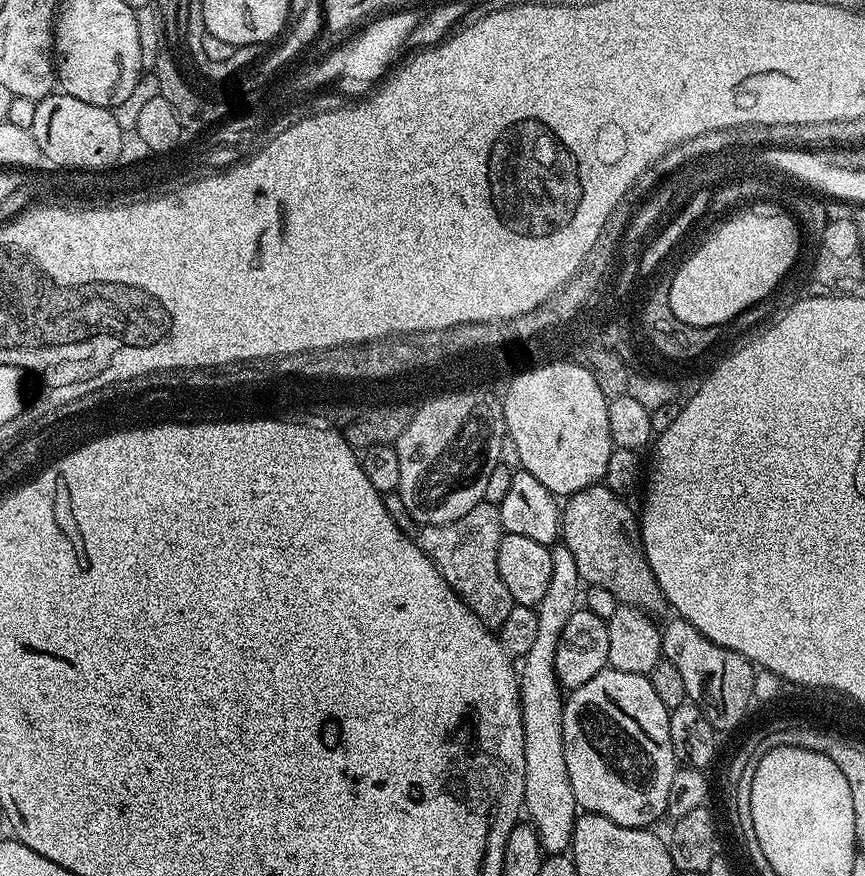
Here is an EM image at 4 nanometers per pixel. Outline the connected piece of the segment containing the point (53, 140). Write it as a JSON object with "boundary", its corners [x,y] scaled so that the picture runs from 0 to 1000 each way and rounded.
{"boundary":[[[60,105],[43,115],[39,144],[36,146],[37,155],[44,162],[50,182],[55,183],[57,188],[69,194],[120,194],[138,180],[141,174],[141,159],[143,152],[136,144],[133,129],[125,123],[105,121],[102,116],[76,108],[71,105]]]}

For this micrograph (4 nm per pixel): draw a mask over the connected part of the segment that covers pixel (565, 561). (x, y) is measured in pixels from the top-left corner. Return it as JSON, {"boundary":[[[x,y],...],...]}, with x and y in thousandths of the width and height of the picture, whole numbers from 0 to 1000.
{"boundary":[[[644,619],[637,622],[637,627],[636,670],[631,672],[631,679],[627,683],[627,687],[618,693],[622,705],[622,724],[617,724],[617,734],[613,737],[613,742],[605,745],[606,759],[602,757],[599,763],[601,809],[606,825],[606,855],[608,856],[608,902],[606,903],[605,926],[622,952],[625,969],[634,975],[652,975],[658,971],[661,962],[661,949],[666,942],[668,924],[664,902],[659,902],[659,884],[654,879],[654,861],[650,842],[650,815],[652,814],[653,796],[650,793],[647,781],[643,777],[640,747],[645,747],[645,728],[650,728],[650,719],[654,715],[654,710],[672,693],[673,663],[668,655],[668,642],[664,642],[664,632],[655,621]]]}

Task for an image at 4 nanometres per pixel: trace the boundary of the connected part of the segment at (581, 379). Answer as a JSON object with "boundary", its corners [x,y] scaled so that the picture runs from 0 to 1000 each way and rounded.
{"boundary":[[[634,414],[629,417],[625,425],[614,424],[612,428],[605,429],[601,425],[595,426],[591,430],[592,434],[587,438],[587,444],[580,447],[580,460],[583,463],[583,486],[585,495],[594,501],[595,508],[599,509],[599,523],[601,524],[600,533],[607,539],[617,541],[617,546],[622,546],[622,550],[627,550],[627,555],[631,555],[631,559],[636,559],[638,565],[644,568],[655,568],[662,566],[668,559],[680,557],[683,553],[692,553],[701,541],[701,527],[705,527],[705,518],[710,510],[705,500],[705,477],[703,476],[704,453],[696,450],[696,445],[691,445],[691,436],[687,436],[687,427],[675,421],[671,416],[664,414]]]}

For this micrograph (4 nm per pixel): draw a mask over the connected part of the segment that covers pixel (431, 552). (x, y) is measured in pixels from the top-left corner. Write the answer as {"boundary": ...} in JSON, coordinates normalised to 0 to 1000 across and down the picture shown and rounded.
{"boundary":[[[557,573],[548,578],[548,582],[534,587],[525,596],[514,598],[491,598],[484,604],[483,620],[486,627],[501,639],[505,651],[516,660],[516,664],[527,675],[529,683],[553,701],[553,705],[565,717],[573,719],[583,713],[585,705],[590,705],[593,696],[590,674],[585,674],[585,664],[580,664],[580,655],[576,655],[576,623],[578,615],[585,611],[580,596],[578,595],[578,582],[572,574]]]}

